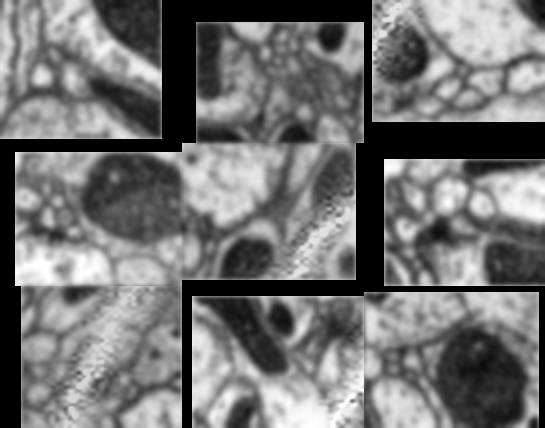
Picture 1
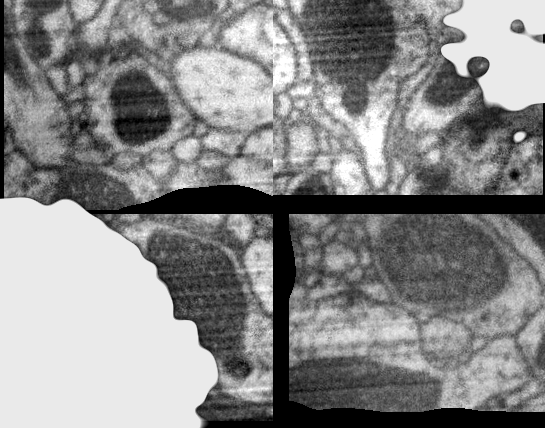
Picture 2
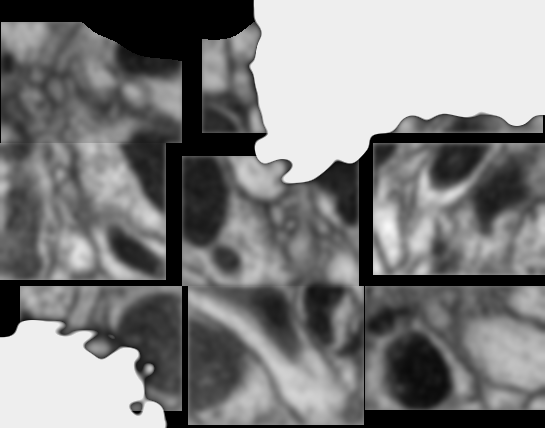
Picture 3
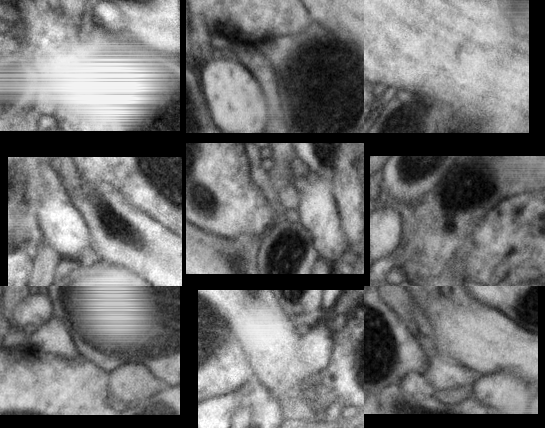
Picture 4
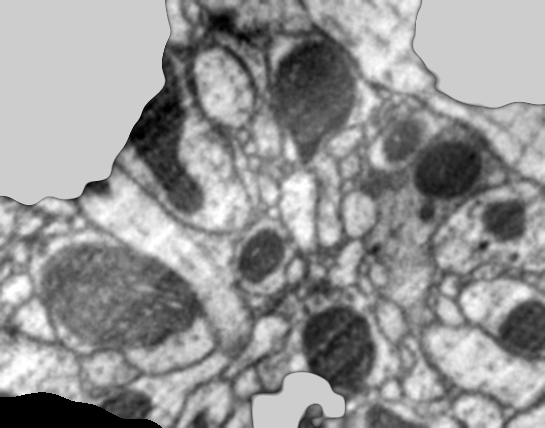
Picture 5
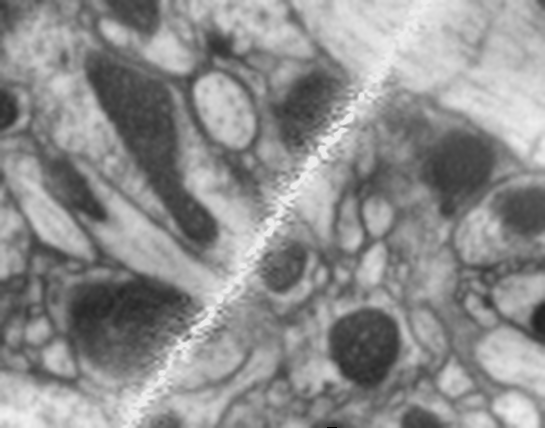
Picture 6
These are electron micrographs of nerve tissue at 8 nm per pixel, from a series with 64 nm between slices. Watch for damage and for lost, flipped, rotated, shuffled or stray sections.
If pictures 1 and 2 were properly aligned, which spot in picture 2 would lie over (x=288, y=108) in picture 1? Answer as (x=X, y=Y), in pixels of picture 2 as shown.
(x=308, y=161)

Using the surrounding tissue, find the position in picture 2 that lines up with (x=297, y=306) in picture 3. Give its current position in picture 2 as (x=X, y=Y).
(x=15, y=13)

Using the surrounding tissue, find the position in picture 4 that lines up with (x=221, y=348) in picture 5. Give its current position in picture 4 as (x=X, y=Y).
(x=264, y=370)

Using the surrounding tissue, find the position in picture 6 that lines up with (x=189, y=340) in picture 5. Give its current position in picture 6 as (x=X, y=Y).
(x=218, y=352)

